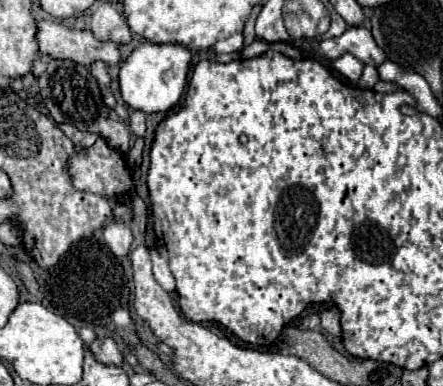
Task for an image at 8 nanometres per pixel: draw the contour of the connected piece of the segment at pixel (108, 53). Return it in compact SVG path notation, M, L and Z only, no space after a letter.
M38 21L38 43L44 55L52 59L70 59L80 65L92 65L94 61L104 61L110 65L120 65L122 51L114 41L98 41L90 31L68 29L52 21Z

